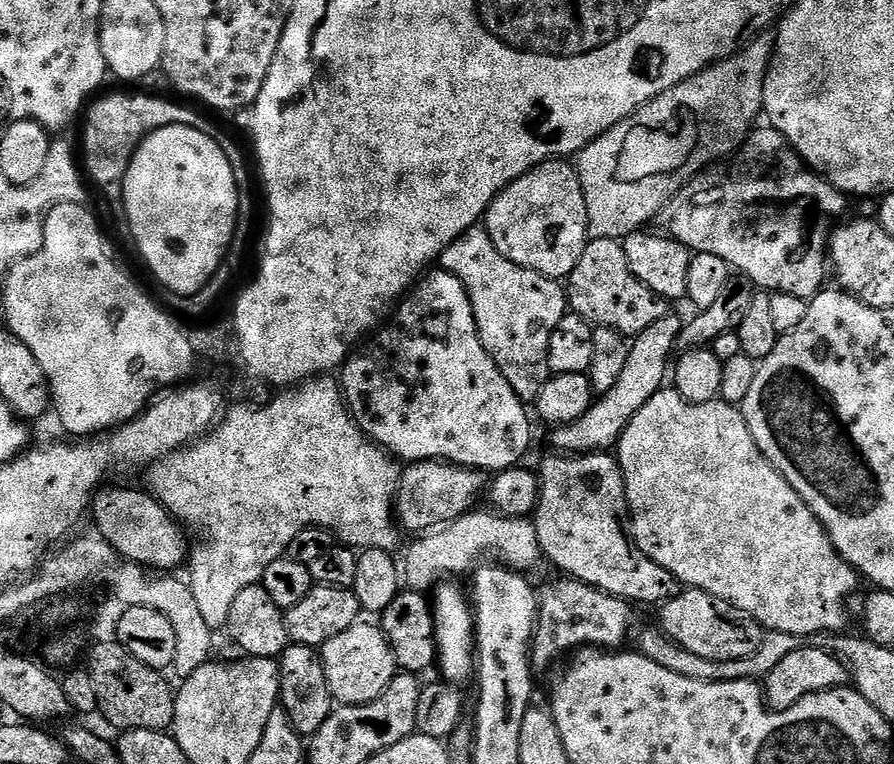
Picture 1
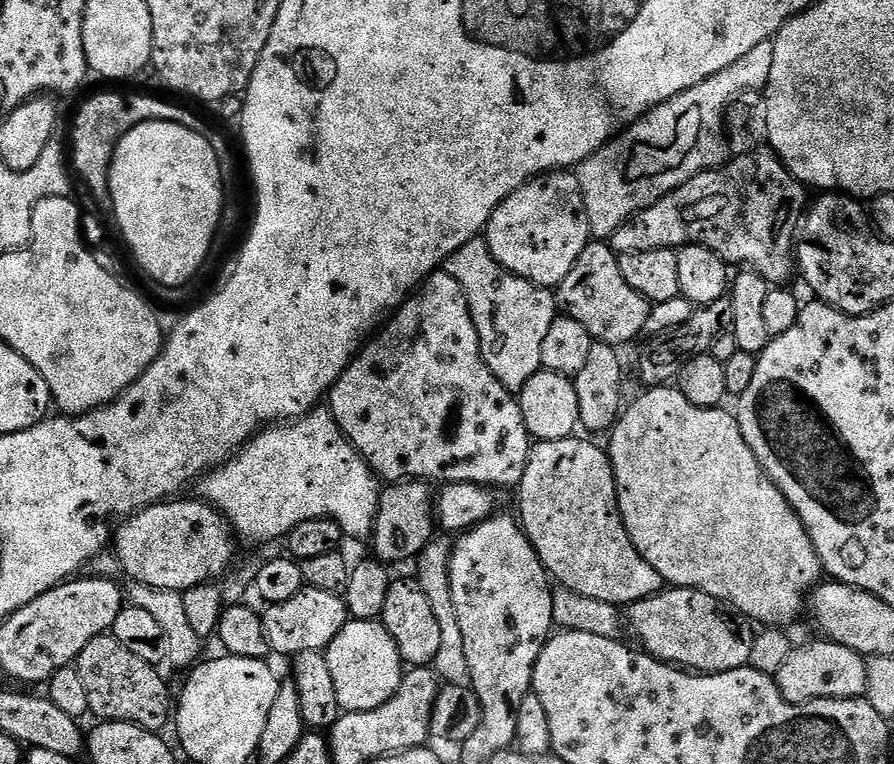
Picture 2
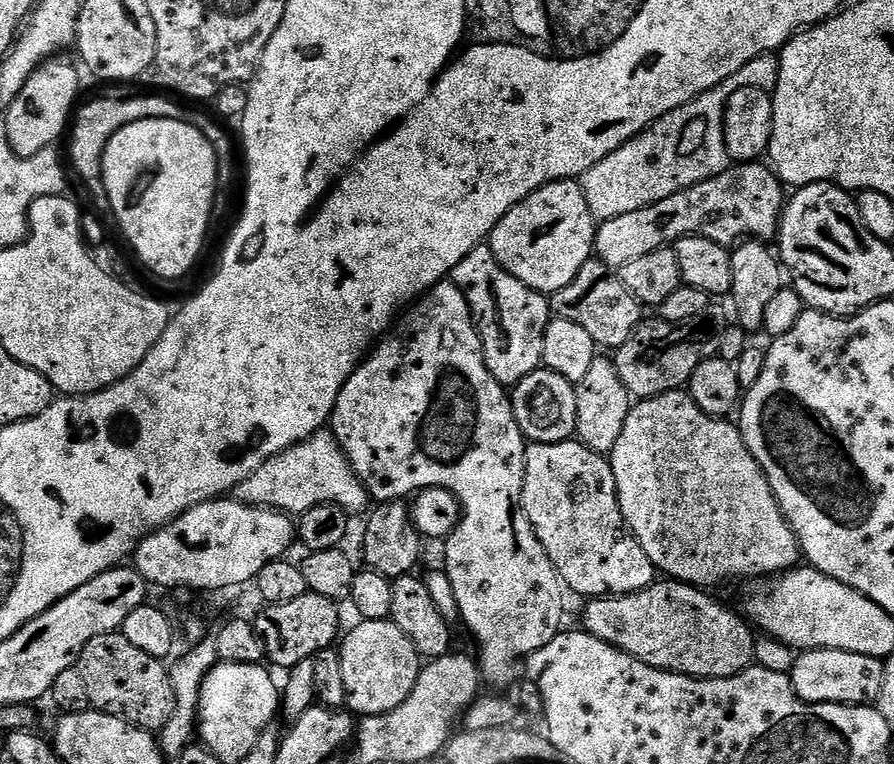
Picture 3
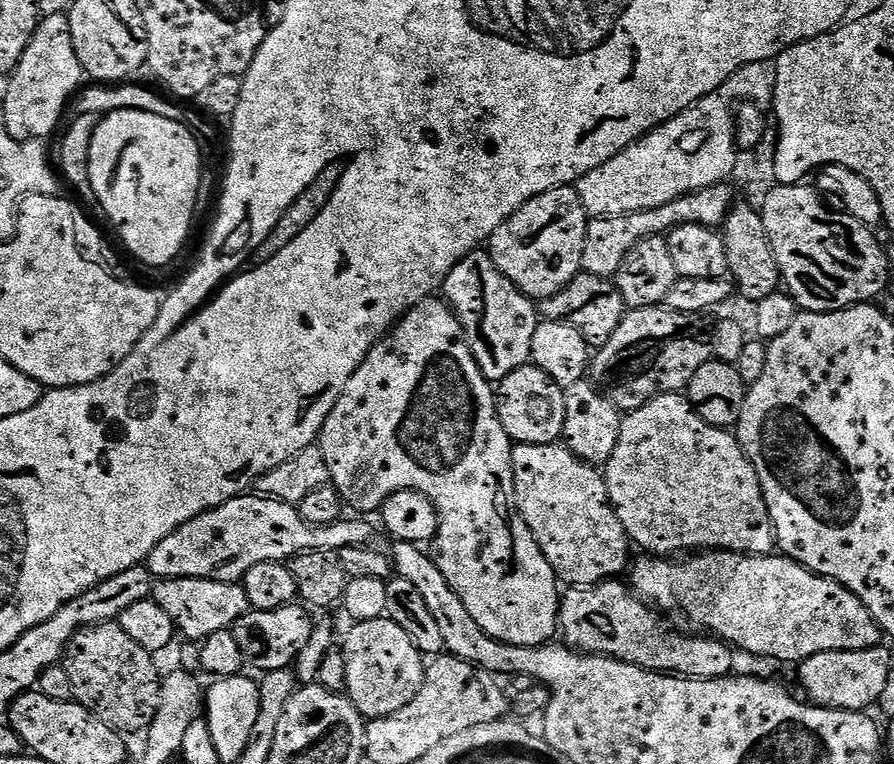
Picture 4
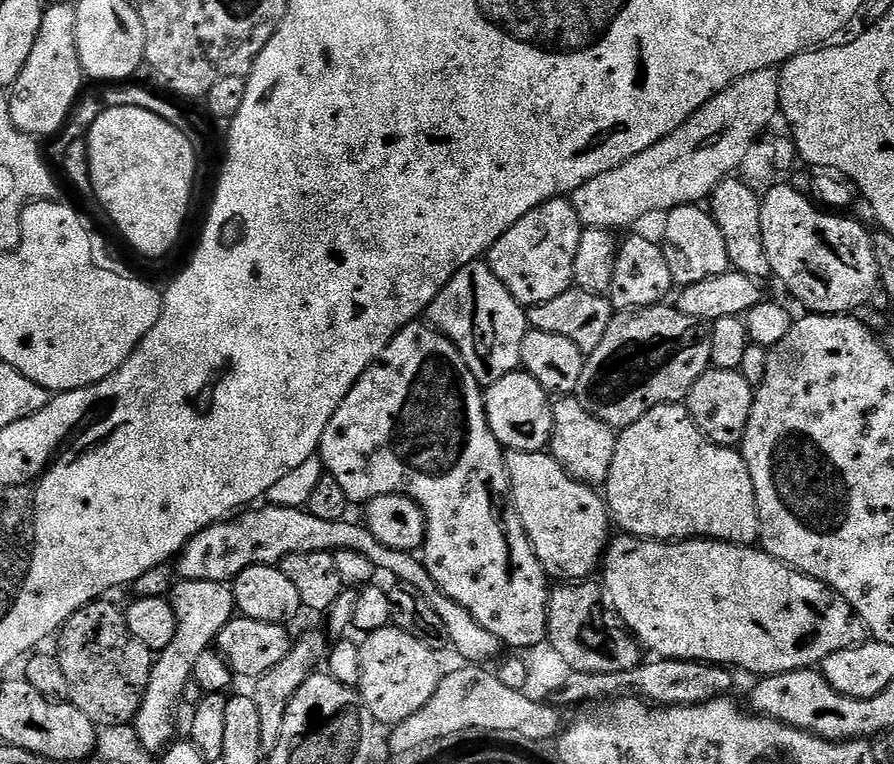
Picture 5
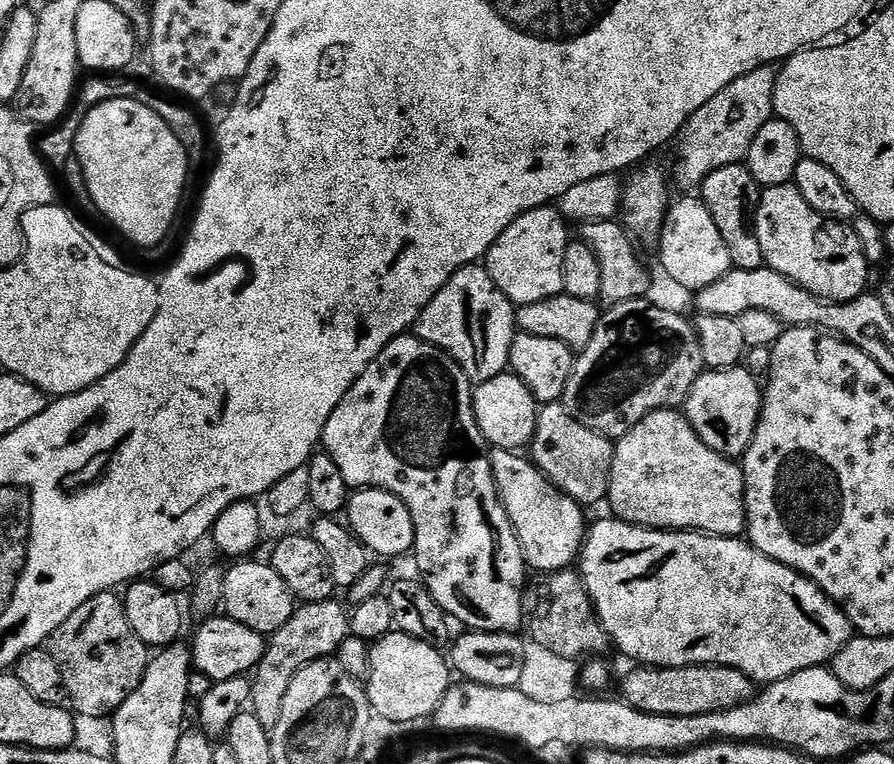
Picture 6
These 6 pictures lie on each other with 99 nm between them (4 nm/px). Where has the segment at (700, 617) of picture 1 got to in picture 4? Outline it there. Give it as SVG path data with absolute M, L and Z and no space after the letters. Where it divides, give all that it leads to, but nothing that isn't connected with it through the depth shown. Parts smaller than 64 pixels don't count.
M613 578L590 588L569 587L560 601L559 631L567 647L589 656L609 656L630 666L682 676L689 680L717 680L733 671L733 649L711 634L687 636L672 628L653 605L635 595L627 583Z

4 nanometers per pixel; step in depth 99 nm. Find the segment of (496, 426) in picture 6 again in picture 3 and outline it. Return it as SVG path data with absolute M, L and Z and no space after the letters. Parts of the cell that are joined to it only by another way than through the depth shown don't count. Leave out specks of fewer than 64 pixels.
M541 366L514 385L510 399L514 418L525 441L534 444L557 444L575 437L576 385L562 378L562 374L554 374L549 368Z

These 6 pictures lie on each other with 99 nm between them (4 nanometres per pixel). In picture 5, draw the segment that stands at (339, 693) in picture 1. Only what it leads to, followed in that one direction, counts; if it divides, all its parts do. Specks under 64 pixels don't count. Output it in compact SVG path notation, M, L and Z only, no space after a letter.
M389 626L374 630L363 637L360 644L362 674L358 695L361 704L372 716L377 725L395 726L406 722L410 714L418 714L426 702L438 690L442 669L437 653L426 642L410 638L402 629Z

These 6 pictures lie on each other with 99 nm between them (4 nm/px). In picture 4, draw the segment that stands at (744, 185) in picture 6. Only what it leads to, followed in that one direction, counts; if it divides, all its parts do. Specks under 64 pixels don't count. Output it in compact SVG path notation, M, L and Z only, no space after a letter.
M751 203L739 204L729 211L722 225L724 245L728 251L728 276L739 295L741 292L749 302L755 302L781 291L782 281L763 215Z

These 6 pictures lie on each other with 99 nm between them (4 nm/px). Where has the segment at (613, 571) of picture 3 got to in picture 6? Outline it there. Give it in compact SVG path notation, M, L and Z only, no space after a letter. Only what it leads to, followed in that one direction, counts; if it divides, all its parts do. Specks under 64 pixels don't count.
M497 448L491 453L492 477L496 493L514 526L514 534L522 546L527 567L536 574L551 574L571 569L584 546L585 509L574 498L558 490L548 481L527 455Z

